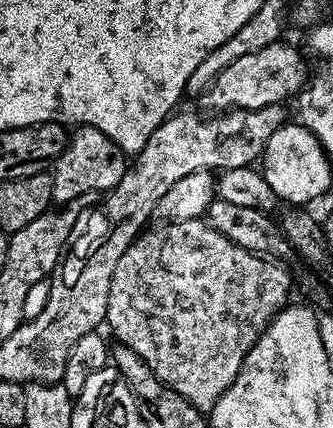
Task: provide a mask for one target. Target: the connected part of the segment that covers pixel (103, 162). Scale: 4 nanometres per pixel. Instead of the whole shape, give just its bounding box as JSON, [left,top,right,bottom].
[50,125,126,204]

